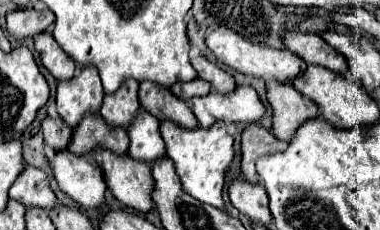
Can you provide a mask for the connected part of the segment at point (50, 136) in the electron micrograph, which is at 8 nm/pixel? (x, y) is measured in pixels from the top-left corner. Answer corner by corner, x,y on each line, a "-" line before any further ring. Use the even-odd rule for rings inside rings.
47,115
47,117
41,121
41,127
43,127
45,143
47,143
49,149
53,149
53,151
67,149
67,143
69,143
69,139
71,139
71,127
69,127
63,119

